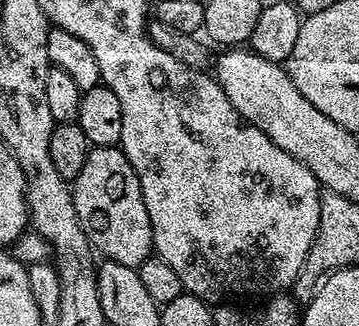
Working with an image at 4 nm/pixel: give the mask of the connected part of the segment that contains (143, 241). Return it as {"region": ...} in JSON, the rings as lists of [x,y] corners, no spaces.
{"region":[[[120,147],[93,148],[87,158],[87,166],[79,170],[71,187],[75,214],[83,226],[85,237],[94,249],[102,252],[100,255],[104,259],[138,269],[148,256],[154,255],[151,218],[147,218],[143,190],[131,162]]]}

